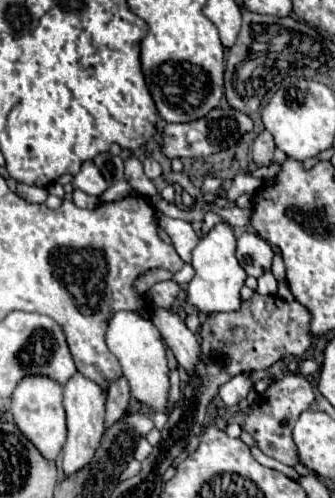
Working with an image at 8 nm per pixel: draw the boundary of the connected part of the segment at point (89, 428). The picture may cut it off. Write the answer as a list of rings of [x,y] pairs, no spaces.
[[[76,372],[64,384],[64,408],[66,408],[66,420],[68,420],[68,440],[64,444],[64,464],[62,464],[64,474],[72,474],[84,468],[92,460],[92,454],[104,432],[106,402],[108,402],[108,392],[98,382],[86,378],[80,372]]]

